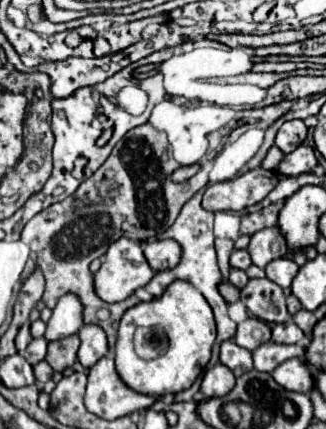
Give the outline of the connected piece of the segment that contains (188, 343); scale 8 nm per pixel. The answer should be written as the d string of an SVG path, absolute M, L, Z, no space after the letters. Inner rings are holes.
M174 281L160 297L148 303L138 303L124 313L118 329L118 341L114 347L116 371L120 379L138 393L154 397L162 397L166 393L178 393L188 389L210 361L214 339L216 339L214 313L210 311L210 305L206 303L204 295L192 283ZM140 325L160 325L166 331L170 345L162 357L156 357L154 361L144 361L136 355L132 335Z

